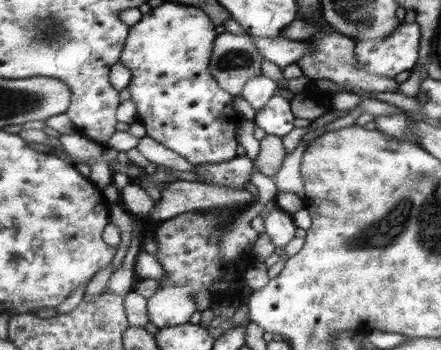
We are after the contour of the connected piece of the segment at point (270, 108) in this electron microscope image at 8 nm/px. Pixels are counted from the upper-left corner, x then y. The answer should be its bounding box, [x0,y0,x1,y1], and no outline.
[253,95,294,138]

